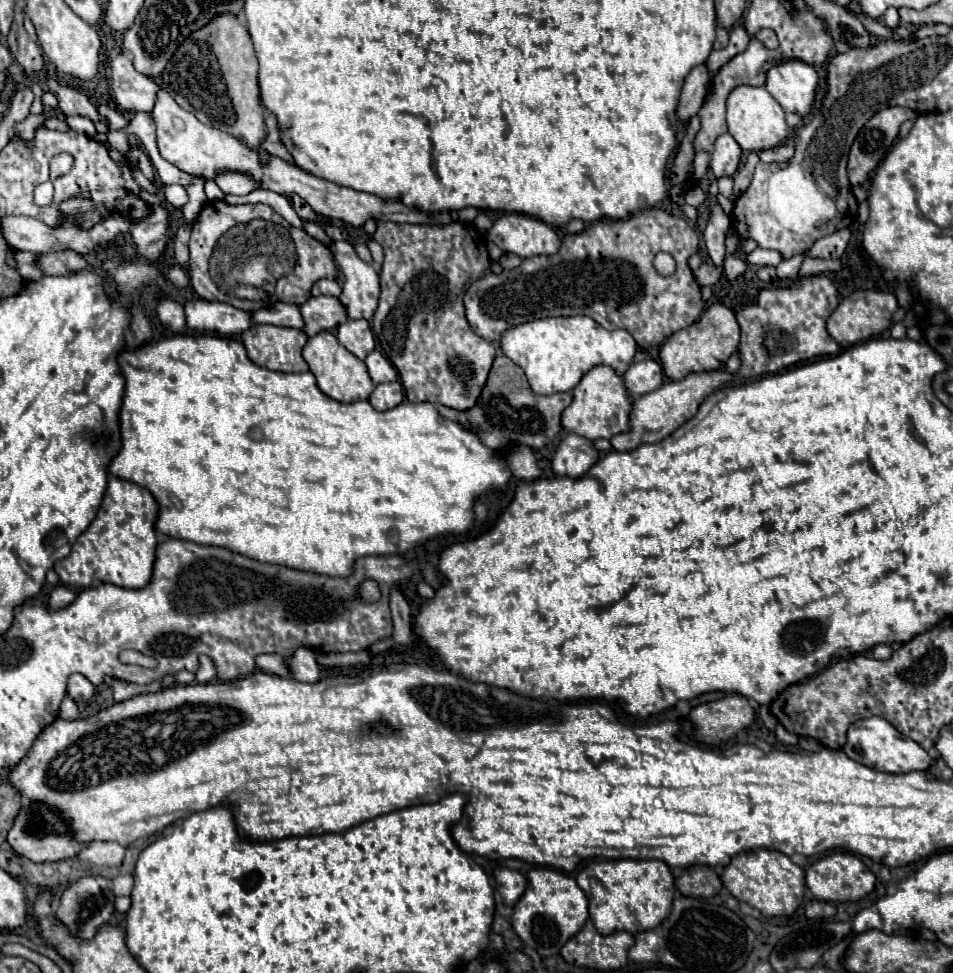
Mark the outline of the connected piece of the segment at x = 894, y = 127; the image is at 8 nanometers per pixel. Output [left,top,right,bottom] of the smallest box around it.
[848,106,916,186]

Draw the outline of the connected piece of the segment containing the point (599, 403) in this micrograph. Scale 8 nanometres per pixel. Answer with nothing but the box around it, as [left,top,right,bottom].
[560,366,630,440]

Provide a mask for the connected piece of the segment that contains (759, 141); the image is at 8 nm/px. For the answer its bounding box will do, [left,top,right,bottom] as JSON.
[726,86,790,152]

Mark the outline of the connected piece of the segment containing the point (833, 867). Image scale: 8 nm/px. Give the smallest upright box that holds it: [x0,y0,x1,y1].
[806,852,876,902]

